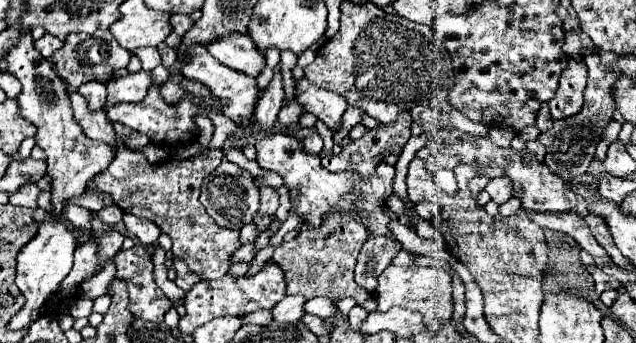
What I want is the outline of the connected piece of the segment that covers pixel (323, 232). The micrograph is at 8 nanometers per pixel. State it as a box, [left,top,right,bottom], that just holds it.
[273,211,371,305]

